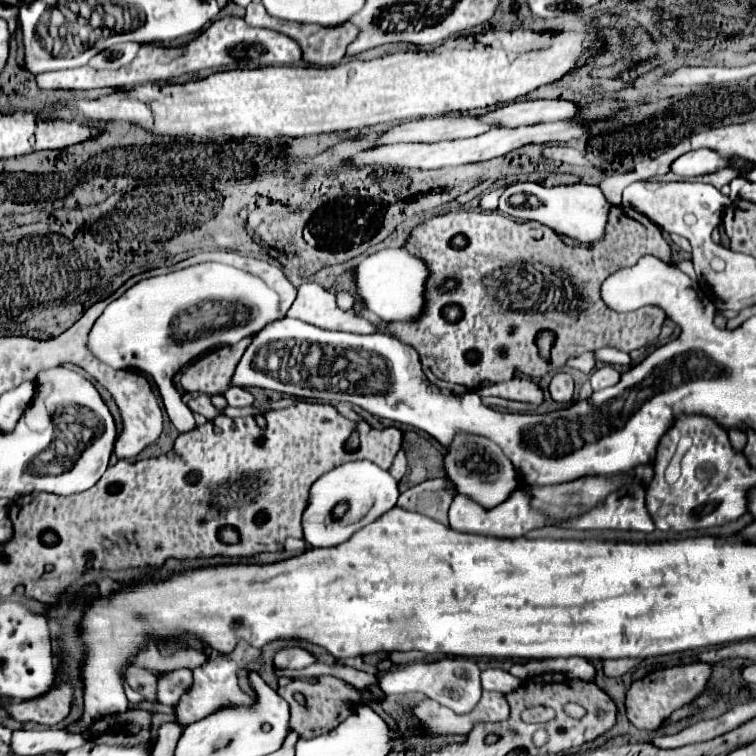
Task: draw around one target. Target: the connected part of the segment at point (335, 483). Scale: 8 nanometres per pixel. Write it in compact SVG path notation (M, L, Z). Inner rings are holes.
M355 460L351 465L342 464L340 466L328 472L327 475L323 475L321 479L317 479L309 489L301 525L303 525L303 539L311 547L333 547L333 545L347 541L355 531L359 531L361 527L379 519L385 511L389 511L397 503L397 497L399 497L397 481L387 471L379 469L375 463ZM339 499L347 499L349 509L347 509L347 503L339 501ZM337 501L339 501L339 505L335 505ZM331 509L339 521L333 521Z

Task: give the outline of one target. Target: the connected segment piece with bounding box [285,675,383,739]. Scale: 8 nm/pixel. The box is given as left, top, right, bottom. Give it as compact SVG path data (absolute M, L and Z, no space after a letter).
M321 675L319 679L315 679L317 683L309 683L307 679L295 679L289 685L285 685L285 701L289 703L289 699L295 699L295 693L301 693L305 697L305 705L293 701L293 707L289 707L291 719L289 719L289 727L293 733L299 735L299 739L311 739L317 737L325 731L335 729L341 721L345 721L345 717L349 717L353 713L353 709L357 709L363 703L381 703L381 695L379 693L369 693L367 689L357 689L351 683L345 683L333 675Z

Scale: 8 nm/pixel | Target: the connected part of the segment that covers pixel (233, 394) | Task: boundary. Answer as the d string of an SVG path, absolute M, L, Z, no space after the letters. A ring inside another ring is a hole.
M233 387L225 393L225 399L231 407L249 407L253 405L253 395L243 387Z

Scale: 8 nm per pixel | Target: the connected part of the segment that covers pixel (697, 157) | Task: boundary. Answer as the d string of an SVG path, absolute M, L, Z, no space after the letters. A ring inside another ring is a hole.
M697 149L697 151L689 151L681 157L677 157L669 169L673 175L677 175L681 179L691 179L691 177L715 173L715 171L727 169L727 167L733 167L733 165L721 163L721 155L713 155L713 151L709 151L709 149Z

